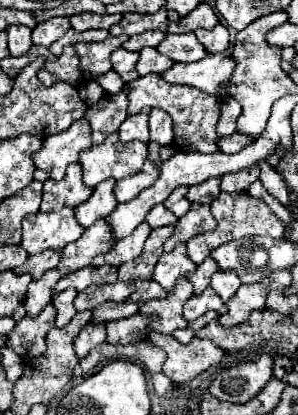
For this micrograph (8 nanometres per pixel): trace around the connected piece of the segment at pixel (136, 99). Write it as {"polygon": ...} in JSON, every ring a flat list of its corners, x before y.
{"polygon":[[158,73,154,75,144,75,138,77,136,81,128,83,130,93,128,93,128,115,140,113,144,107,158,107,164,109,174,123,174,145,188,153,188,151,200,151,200,153,218,153,218,141,220,135,216,133,218,117,220,117,220,99,212,97,208,93,202,93,194,87,188,85,170,85]]}

